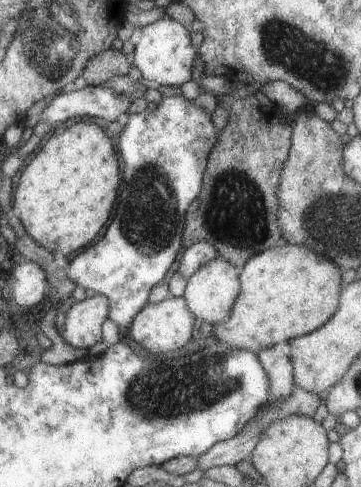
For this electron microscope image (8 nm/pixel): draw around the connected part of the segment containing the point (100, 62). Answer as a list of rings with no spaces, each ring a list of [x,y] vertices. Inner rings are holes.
[[[110,47],[87,59],[81,76],[88,86],[95,86],[112,77],[126,76],[132,67],[122,50]]]

